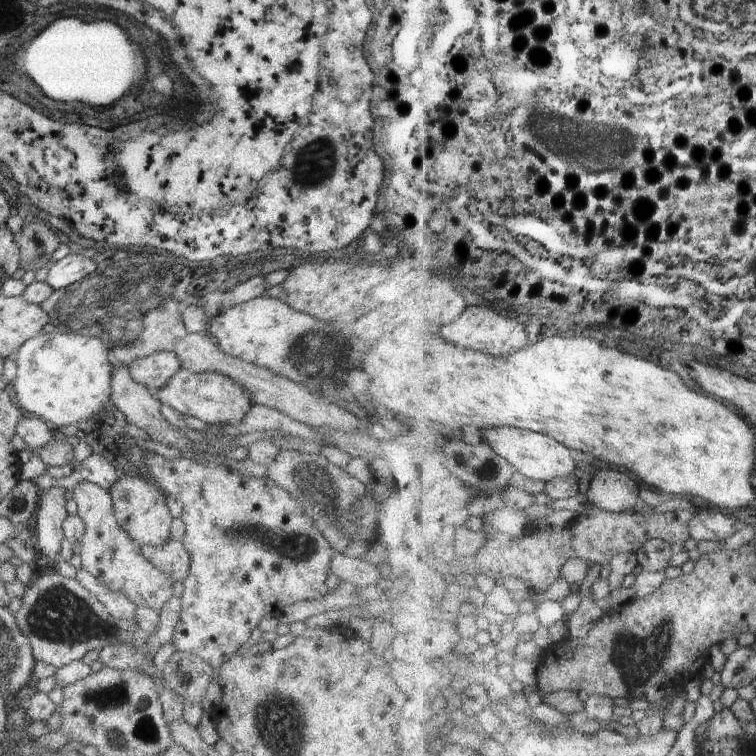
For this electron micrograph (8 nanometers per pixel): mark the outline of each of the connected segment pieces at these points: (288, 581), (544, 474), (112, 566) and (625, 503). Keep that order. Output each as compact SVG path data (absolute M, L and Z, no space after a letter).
M138 448L134 449L134 456L136 461L144 462L147 471L152 474L154 483L160 490L182 504L181 519L185 524L185 534L181 542L186 552L190 555L191 563L188 576L184 579L184 592L180 597L180 600L182 600L180 622L174 626L174 636L171 640L172 646L174 646L176 651L180 650L180 652L194 654L194 656L202 658L204 662L208 662L212 668L218 668L228 662L235 655L238 648L249 642L252 630L258 626L260 620L265 616L283 617L287 606L291 604L296 604L300 600L302 602L314 602L314 600L320 600L322 596L332 594L332 590L326 586L325 582L330 574L330 562L332 562L332 558L337 552L330 546L325 536L322 536L322 533L314 526L310 516L302 510L298 500L292 498L286 490L276 486L276 483L272 482L267 476L264 478L250 478L214 461L200 462L186 457L169 460L152 452L138 450Z
M490 428L482 430L485 442L488 442L496 452L511 462L520 473L536 480L551 481L554 478L572 476L578 472L578 462L576 456L572 456L572 450L568 446L560 444L556 438L550 438L546 434L538 432L528 432L528 430L518 430L518 428Z
M88 481L74 488L73 494L78 504L77 515L84 520L85 529L77 546L81 568L91 574L106 590L118 592L136 606L150 610L160 610L169 598L174 597L172 580L169 574L158 570L150 560L142 556L141 547L130 540L130 536L120 528L114 518L114 508L109 491Z
M597 470L586 494L595 506L618 513L634 510L640 499L638 482L622 470Z

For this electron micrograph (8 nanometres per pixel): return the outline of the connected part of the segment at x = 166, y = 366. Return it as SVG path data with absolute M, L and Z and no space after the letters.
M158 351L148 357L134 360L127 369L134 382L154 394L168 386L170 378L182 370L182 364L172 351Z

